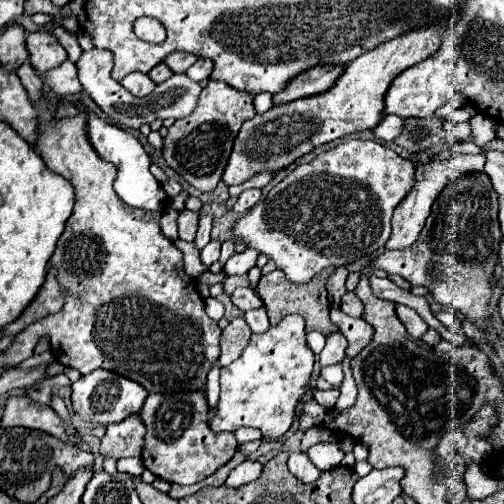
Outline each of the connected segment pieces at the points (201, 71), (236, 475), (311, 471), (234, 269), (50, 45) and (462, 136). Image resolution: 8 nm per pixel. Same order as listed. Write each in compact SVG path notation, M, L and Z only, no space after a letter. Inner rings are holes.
M198 59L188 71L186 75L192 79L192 81L204 81L208 79L212 73L212 61L210 59Z
M246 459L246 461L242 461L242 463L228 475L226 487L242 487L242 485L258 479L260 473L262 473L262 463Z
M290 453L290 459L288 459L288 467L290 471L300 477L302 481L310 483L310 481L316 481L320 477L320 471L312 465L312 461L308 459L306 453Z
M246 247L242 253L234 253L226 265L224 265L224 271L228 275L242 275L242 273L248 273L254 265L256 265L256 259L258 259L260 251L254 251L252 247Z
M44 31L28 33L26 47L30 55L30 65L36 69L36 73L44 73L52 67L58 67L66 59L66 51L60 47L60 43Z
M464 121L464 123L458 123L450 133L448 133L448 141L466 141L470 139L470 123Z

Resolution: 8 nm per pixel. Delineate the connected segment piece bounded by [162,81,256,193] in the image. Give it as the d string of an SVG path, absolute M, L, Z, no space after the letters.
M208 81L208 85L198 97L196 109L188 117L176 119L174 125L168 129L168 135L164 137L162 145L162 157L192 187L210 193L222 179L224 167L232 153L234 139L242 123L252 119L254 115L256 113L252 105L252 95L244 95L244 91L236 91L220 81Z

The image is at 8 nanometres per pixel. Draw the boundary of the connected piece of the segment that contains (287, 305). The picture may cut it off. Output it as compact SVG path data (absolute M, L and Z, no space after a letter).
M276 269L276 271L268 273L268 275L262 275L262 277L260 277L260 283L258 283L258 295L260 295L260 299L264 301L264 307L266 307L268 317L270 317L270 325L274 327L274 325L278 325L280 319L284 319L286 315L298 313L298 315L302 315L304 321L306 321L306 333L310 333L310 331L320 331L322 335L330 335L330 333L338 331L338 327L336 327L336 325L330 321L330 317L328 317L328 313L330 313L330 301L328 301L326 287L324 287L328 273L330 273L330 269L324 269L324 271L318 273L312 281L302 283L302 285L290 283L280 269Z

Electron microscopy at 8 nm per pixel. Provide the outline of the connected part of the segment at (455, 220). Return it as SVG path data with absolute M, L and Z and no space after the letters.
M468 175L448 185L426 219L424 229L416 243L408 249L388 251L376 255L368 267L384 269L390 275L400 275L412 285L424 285L440 307L456 307L462 315L476 321L480 327L488 327L488 299L492 295L492 269L496 265L498 245L502 231L498 227L498 195L492 191L490 179L480 175Z

